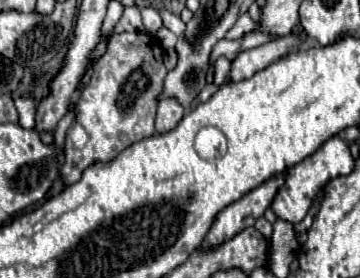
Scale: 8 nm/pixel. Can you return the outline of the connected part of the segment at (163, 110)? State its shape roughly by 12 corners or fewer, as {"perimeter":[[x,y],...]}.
{"perimeter":[[162,99],[156,113],[156,133],[166,133],[184,117],[176,99]]}

